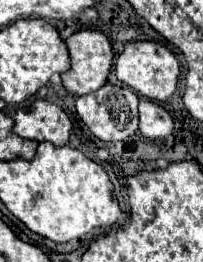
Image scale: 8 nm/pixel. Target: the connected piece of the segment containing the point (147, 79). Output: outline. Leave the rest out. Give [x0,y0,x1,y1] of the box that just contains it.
[114,41,180,103]

